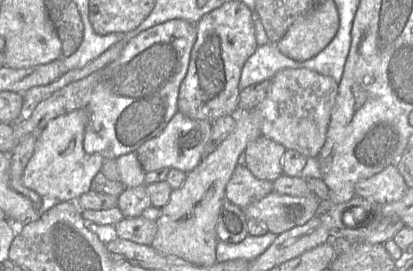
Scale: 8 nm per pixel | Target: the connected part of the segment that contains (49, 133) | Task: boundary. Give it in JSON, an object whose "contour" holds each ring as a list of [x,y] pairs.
{"contour":[[[80,108],[50,120],[37,137],[34,153],[23,172],[22,182],[44,202],[75,202],[91,189],[91,182],[106,159],[100,154],[89,154],[84,150],[88,123],[88,110]]]}

